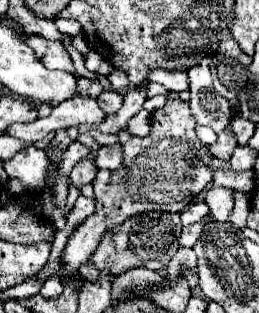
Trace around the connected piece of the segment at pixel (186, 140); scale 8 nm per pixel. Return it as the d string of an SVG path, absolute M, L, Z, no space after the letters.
M177 93L169 95L163 109L151 115L151 133L147 137L131 137L123 145L123 163L117 171L97 171L93 181L95 189L95 213L89 215L69 237L61 257L59 273L77 273L95 253L103 235L121 225L127 217L147 211L169 211L181 213L211 181L211 171L197 163L195 153L203 143L195 135L195 119L191 115L189 103L179 101Z

